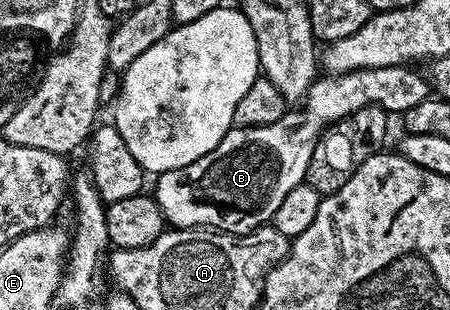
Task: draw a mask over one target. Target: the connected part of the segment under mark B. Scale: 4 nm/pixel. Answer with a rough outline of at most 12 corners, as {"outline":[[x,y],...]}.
{"outline":[[396,64],[314,80],[279,122],[230,128],[156,177],[166,225],[265,227],[326,129],[403,114],[430,81]]}

